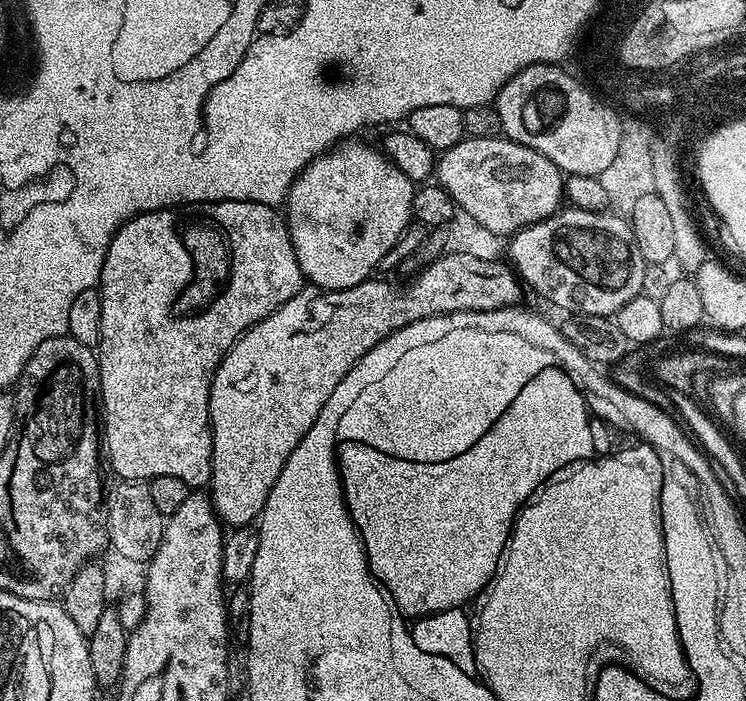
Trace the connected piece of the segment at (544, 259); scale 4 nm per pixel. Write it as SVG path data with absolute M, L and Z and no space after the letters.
M571 206L561 207L550 218L512 233L507 241L507 259L527 287L529 284L542 299L561 308L564 314L615 317L618 310L625 308L634 297L643 293L646 265L642 250L638 250L638 242L634 242L631 223L625 217L623 220L622 217L611 216L610 213L608 210L591 212Z

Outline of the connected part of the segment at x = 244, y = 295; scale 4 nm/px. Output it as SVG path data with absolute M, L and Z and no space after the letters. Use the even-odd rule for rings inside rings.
M223 200L222 202L214 202L213 204L194 204L191 206L177 206L175 208L163 208L162 210L154 210L153 212L140 212L134 218L130 218L120 229L112 235L110 246L106 250L106 258L102 266L102 274L98 291L102 298L102 338L100 339L100 347L98 349L98 359L100 361L100 402L102 405L102 444L106 449L106 460L112 463L112 468L117 472L120 480L138 480L147 482L158 478L162 474L166 474L170 478L182 478L182 482L186 482L186 486L190 490L204 490L212 483L212 423L210 422L210 386L212 379L218 369L222 358L235 346L237 340L250 331L259 320L266 318L270 314L274 314L283 306L287 300L294 298L294 294L298 294L300 289L305 287L306 281L302 270L298 266L298 258L294 254L294 246L292 239L288 233L288 221L283 215L280 216L275 207L271 204L259 204L258 202L246 202L245 200Z

